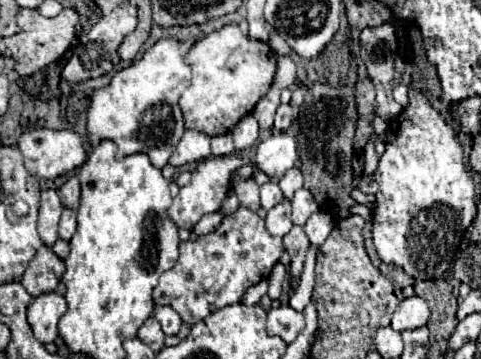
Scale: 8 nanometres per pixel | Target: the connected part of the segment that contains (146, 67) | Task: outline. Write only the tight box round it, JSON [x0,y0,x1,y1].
[87,40,191,168]

